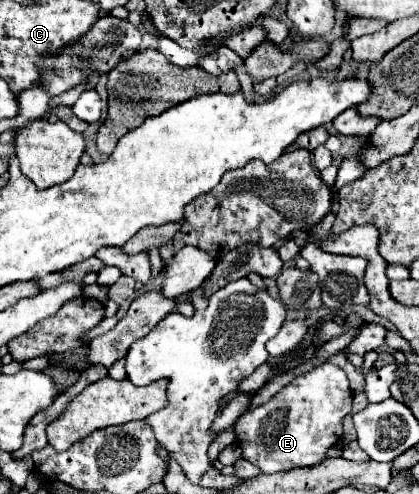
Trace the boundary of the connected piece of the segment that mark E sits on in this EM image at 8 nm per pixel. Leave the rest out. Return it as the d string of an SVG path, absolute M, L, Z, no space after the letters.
M321 364L297 376L269 402L237 420L237 444L243 450L243 458L259 466L263 474L319 464L343 434L343 418L351 412L351 400L353 392L347 376L333 364Z

